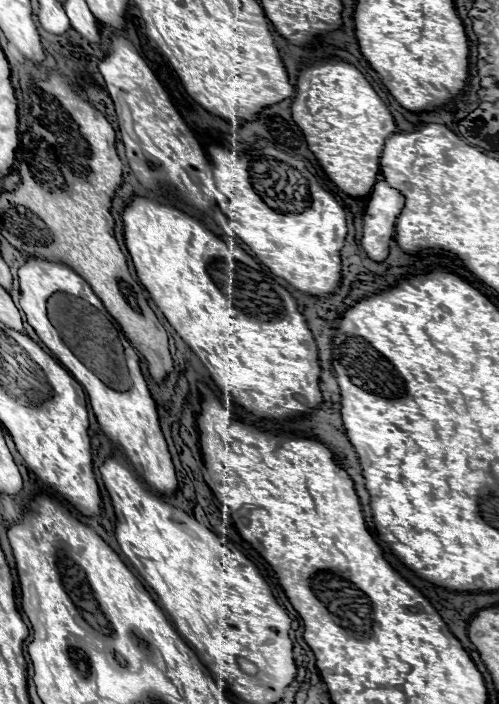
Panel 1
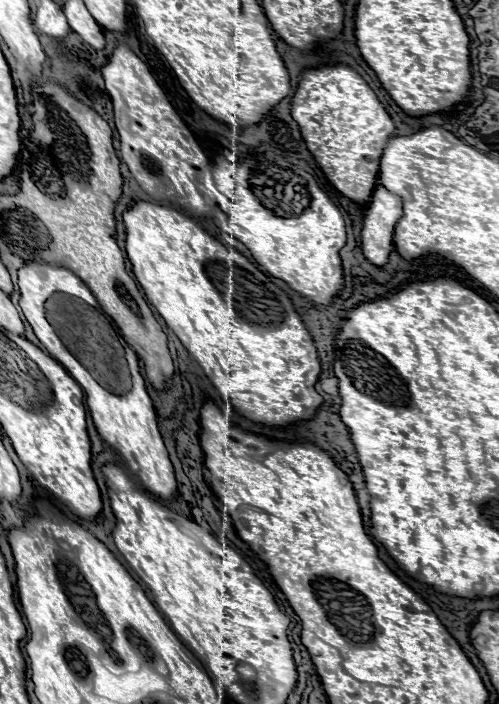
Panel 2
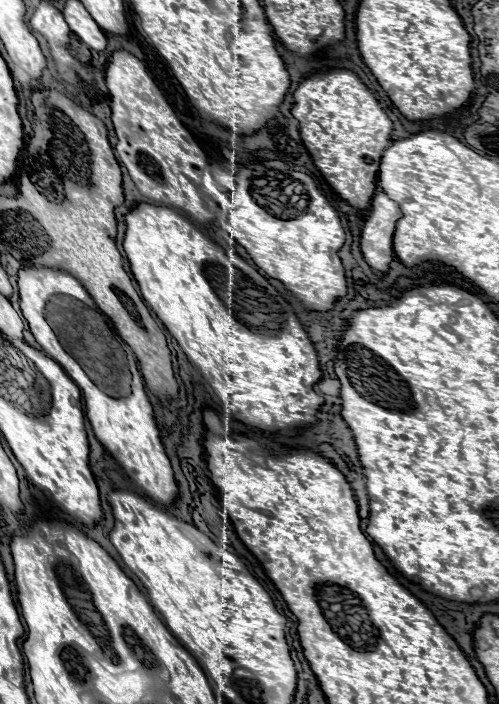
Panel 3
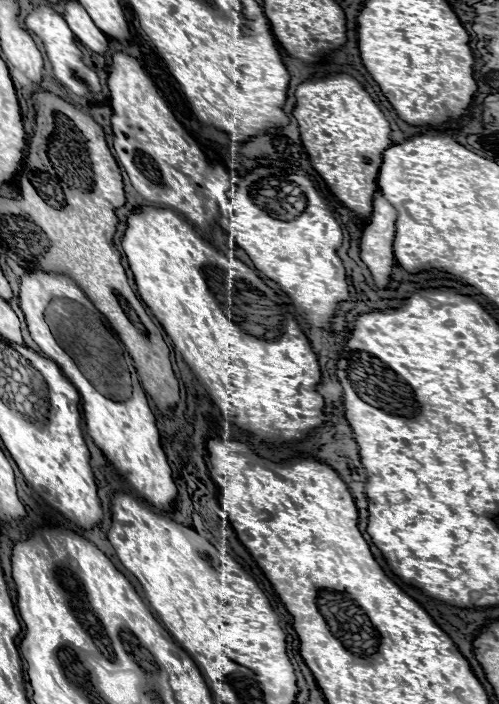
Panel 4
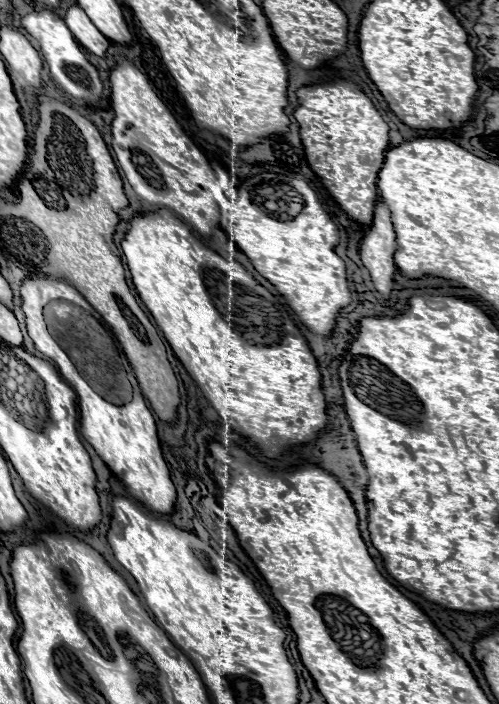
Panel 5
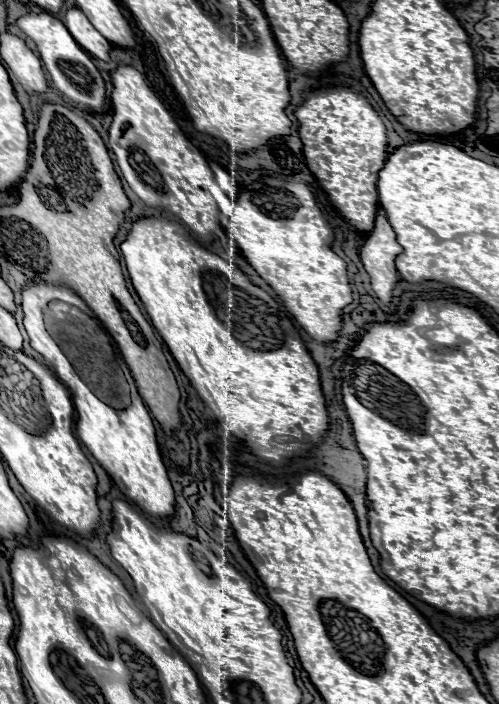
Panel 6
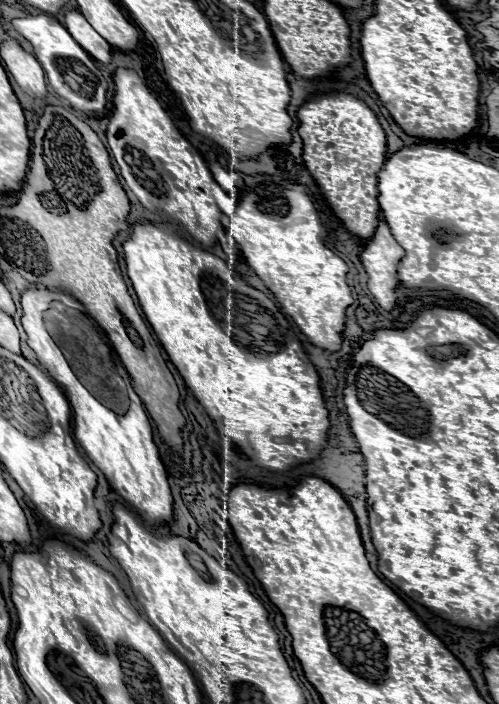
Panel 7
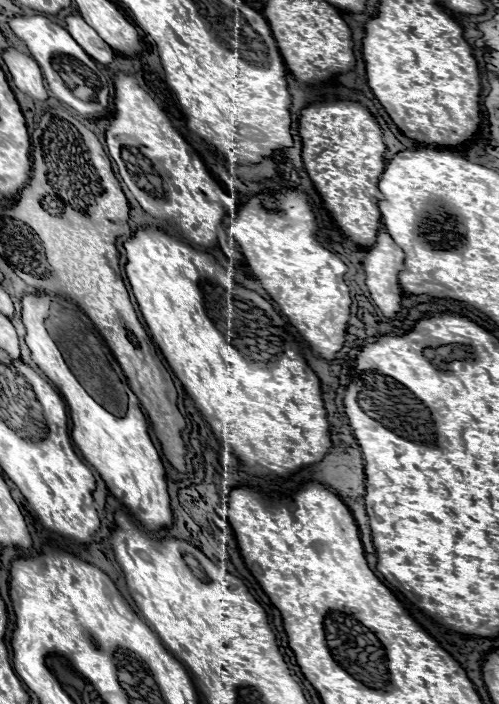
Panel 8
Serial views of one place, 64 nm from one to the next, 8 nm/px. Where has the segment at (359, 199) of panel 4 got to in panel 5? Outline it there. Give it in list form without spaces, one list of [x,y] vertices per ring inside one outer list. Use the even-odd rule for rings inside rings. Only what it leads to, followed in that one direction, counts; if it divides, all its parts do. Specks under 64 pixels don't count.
[[[348,80],[324,86],[304,86],[296,94],[300,106],[294,110],[294,118],[300,124],[308,166],[352,220],[370,226],[378,198],[378,170],[382,168],[384,152],[390,148],[388,124],[382,120],[372,100]]]

